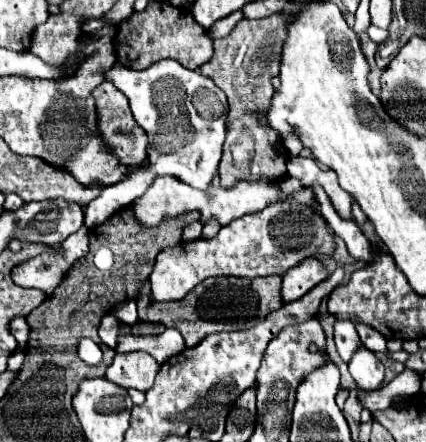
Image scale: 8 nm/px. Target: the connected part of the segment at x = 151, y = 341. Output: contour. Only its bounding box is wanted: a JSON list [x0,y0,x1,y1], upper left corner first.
[116,327,186,363]

